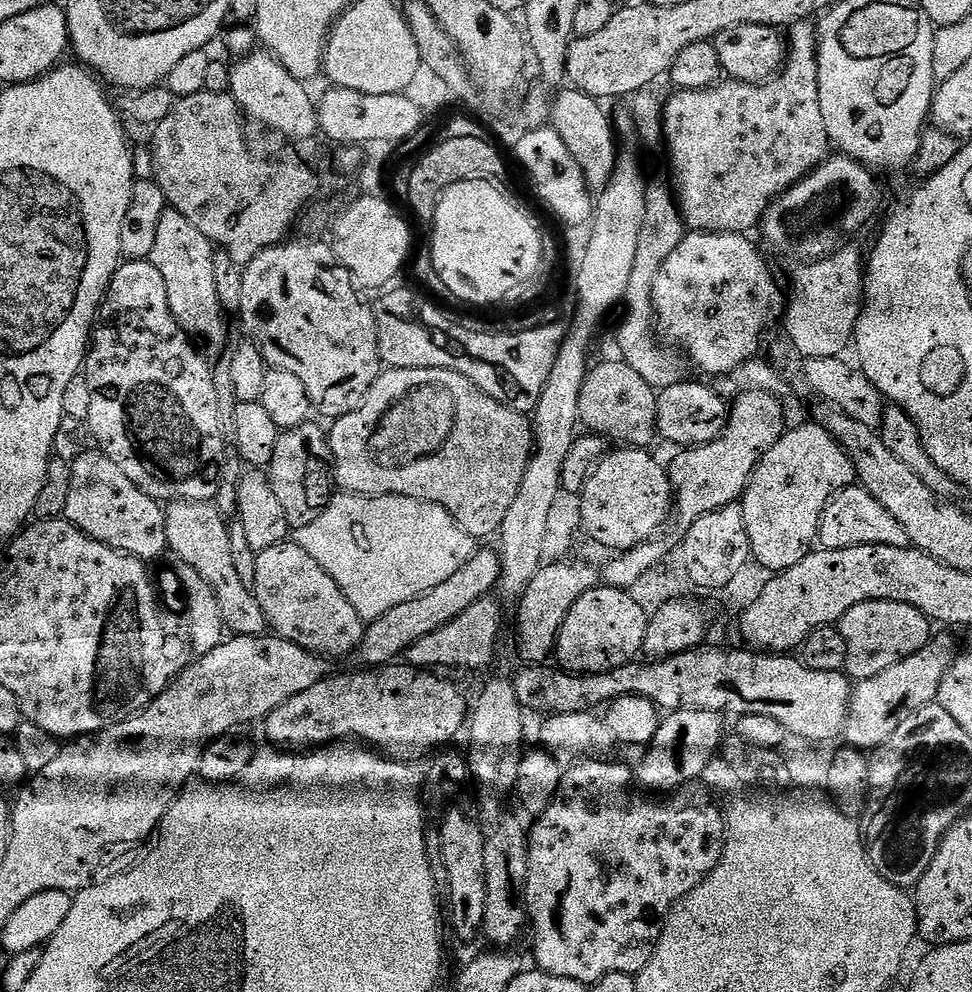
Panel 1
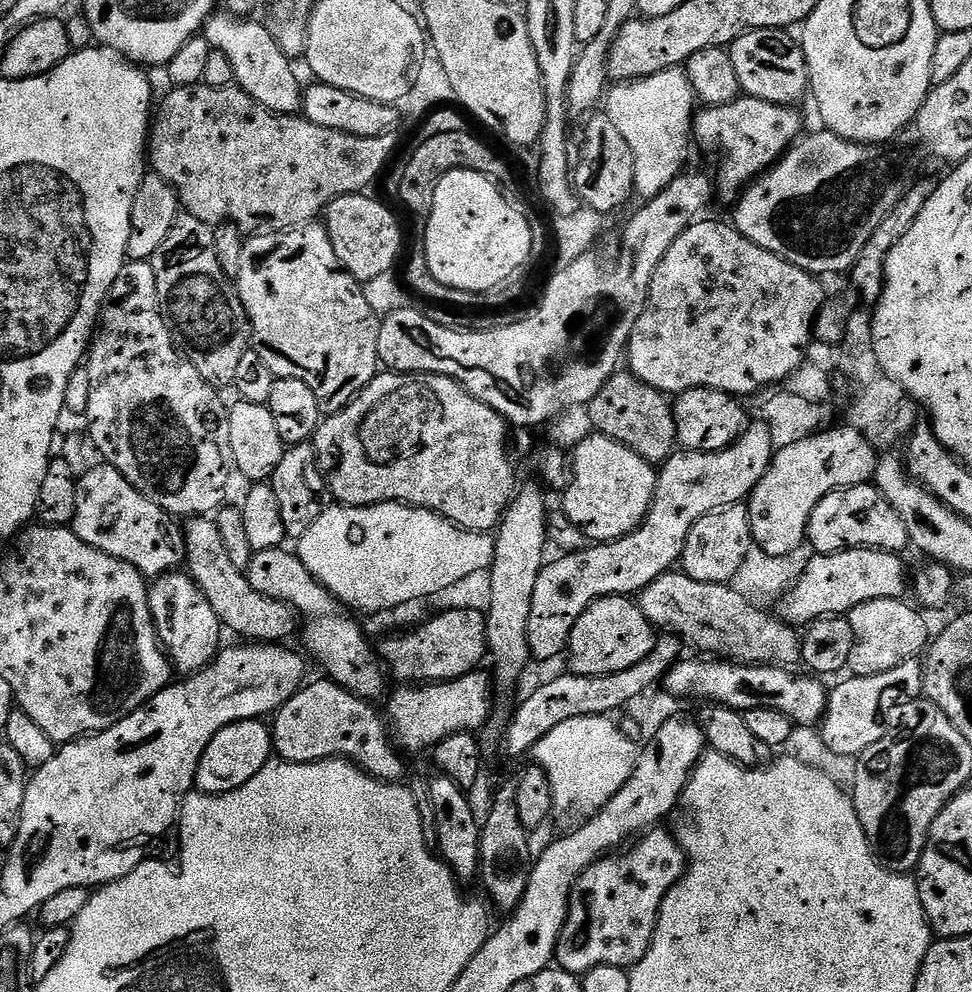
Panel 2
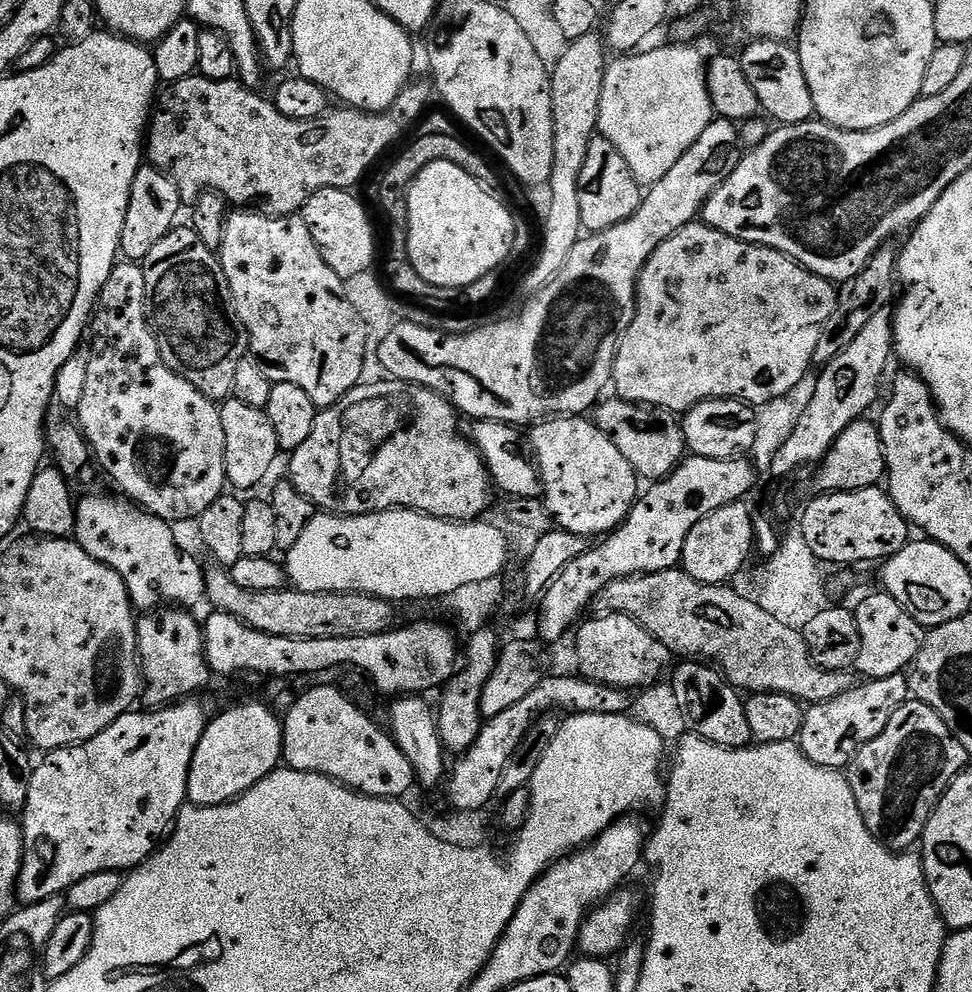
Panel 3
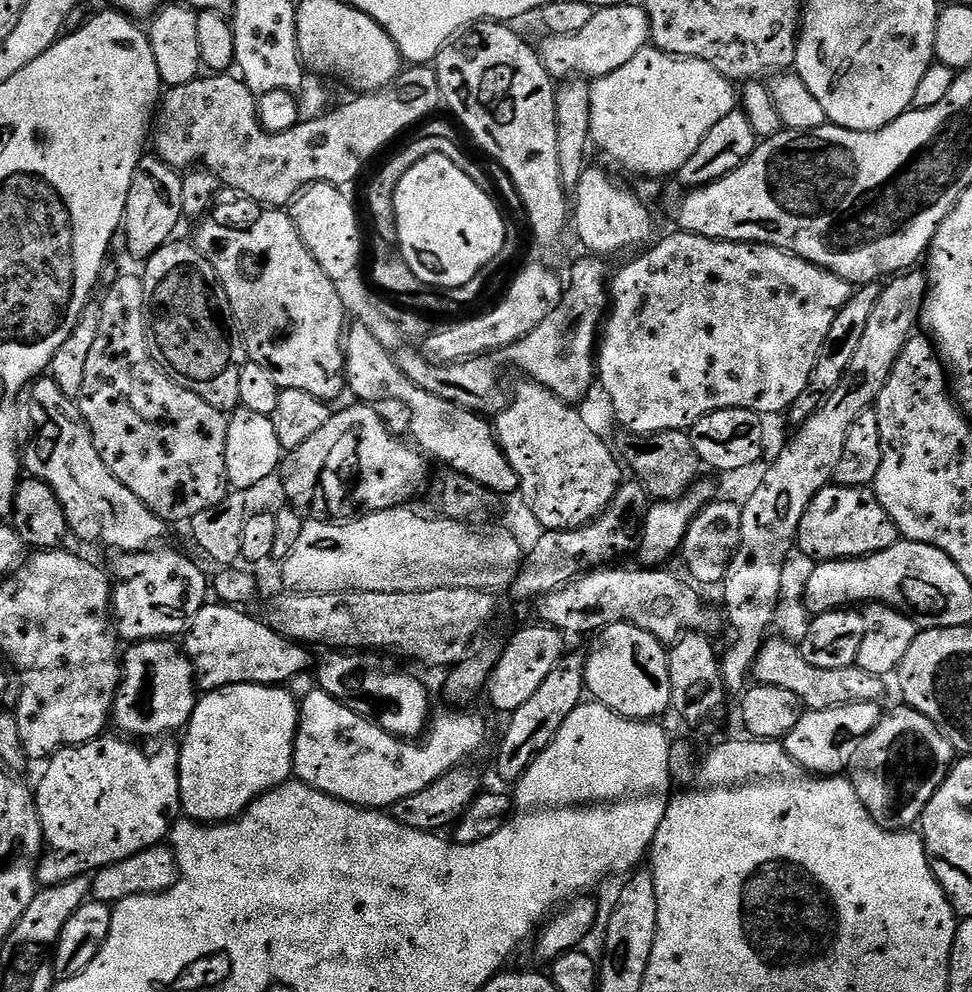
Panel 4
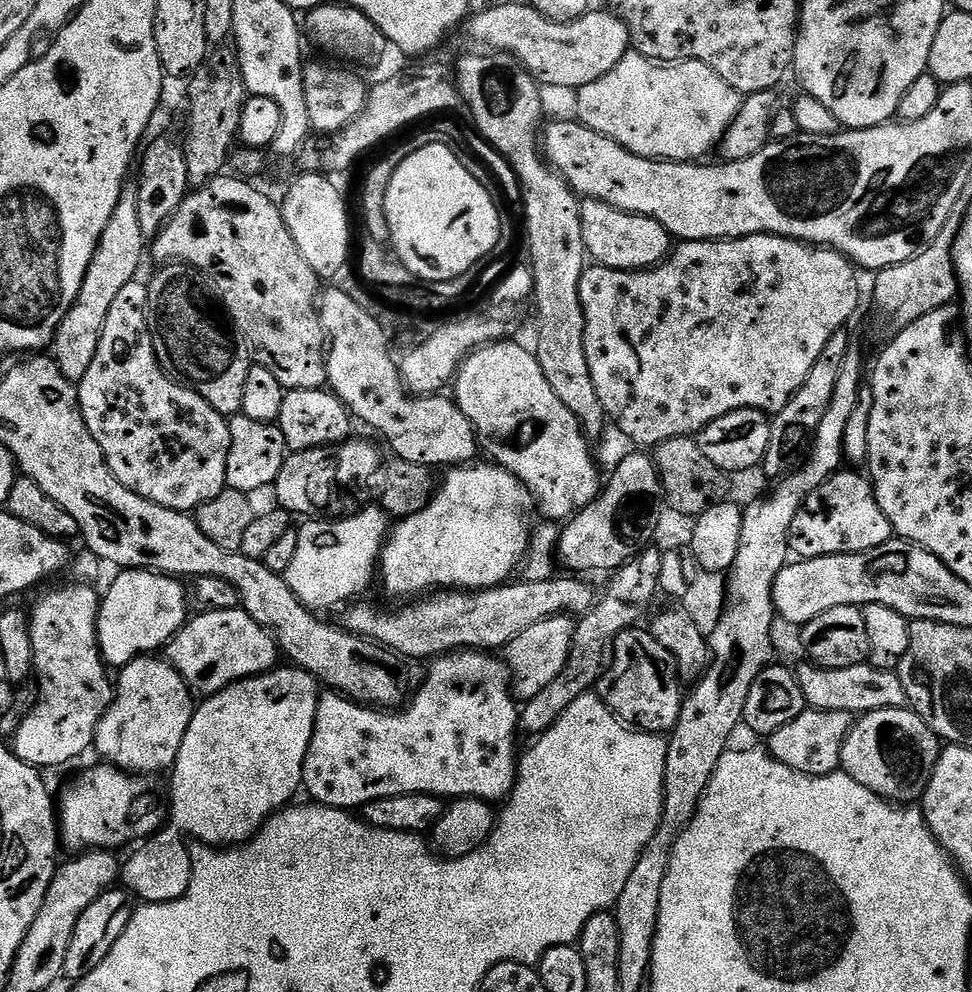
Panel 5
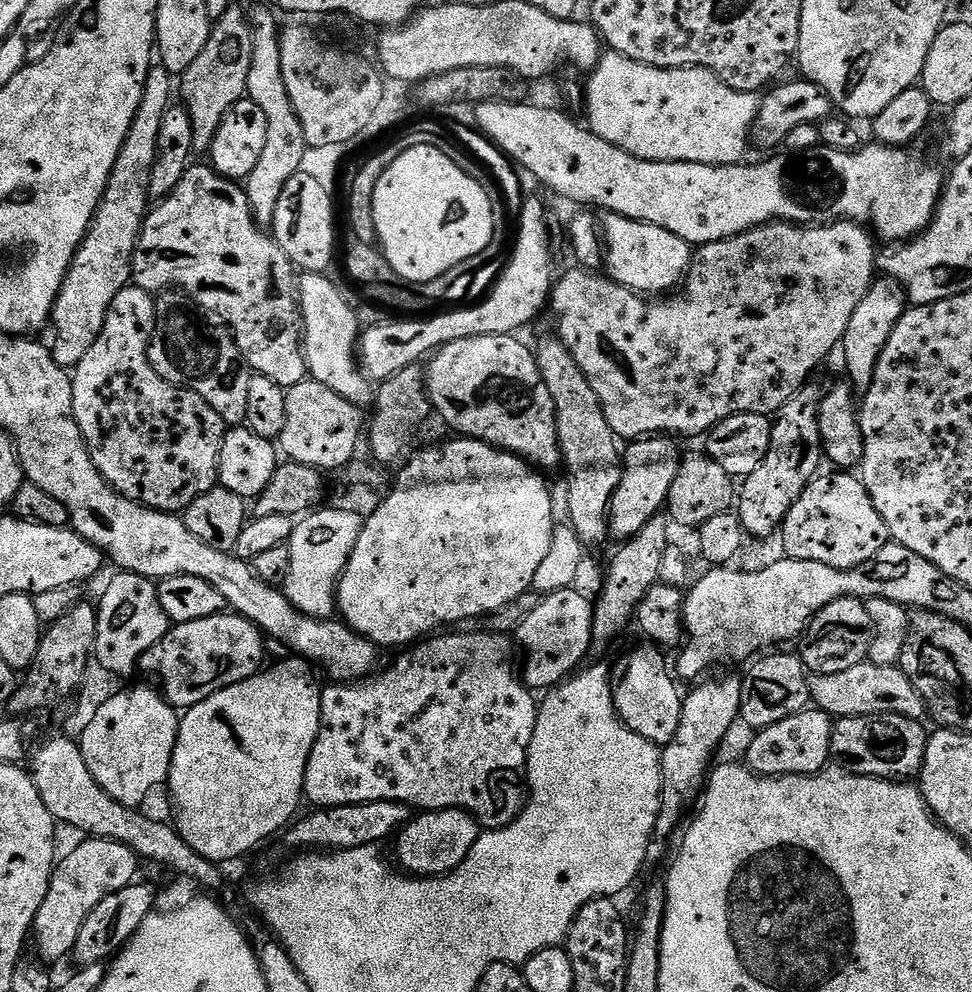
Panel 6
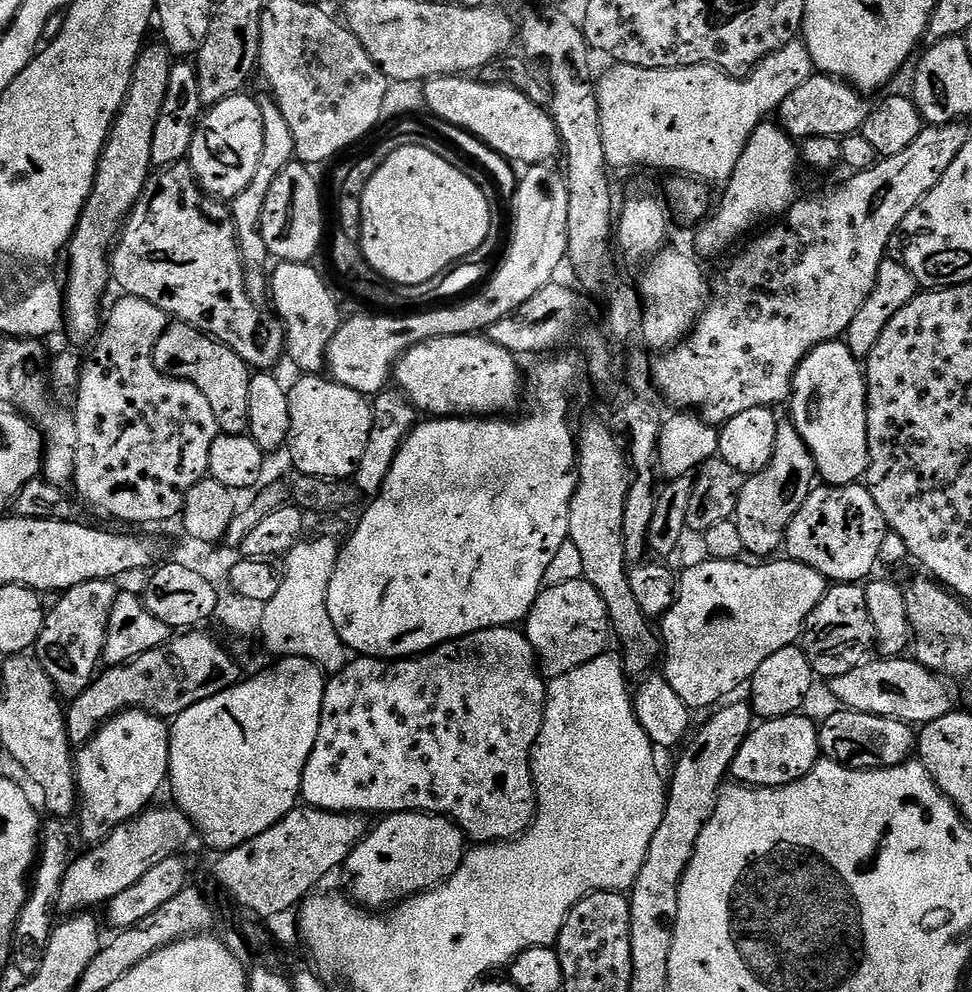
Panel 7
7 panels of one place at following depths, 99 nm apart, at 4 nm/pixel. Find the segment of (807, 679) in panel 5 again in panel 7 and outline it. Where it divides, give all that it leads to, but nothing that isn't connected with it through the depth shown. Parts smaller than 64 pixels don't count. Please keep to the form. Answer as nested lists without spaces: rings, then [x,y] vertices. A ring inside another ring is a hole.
[[[872,658],[830,680],[833,698],[847,711],[894,718],[913,726],[929,724],[953,711],[952,692],[943,683],[947,684],[914,658]]]

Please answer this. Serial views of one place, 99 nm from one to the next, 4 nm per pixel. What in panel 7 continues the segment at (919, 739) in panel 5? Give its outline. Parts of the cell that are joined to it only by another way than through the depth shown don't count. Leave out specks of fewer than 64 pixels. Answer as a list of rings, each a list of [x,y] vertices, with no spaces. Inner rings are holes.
[[[836,710],[819,721],[820,750],[823,759],[832,760],[844,768],[865,772],[871,768],[893,768],[913,759],[918,748],[918,732],[913,725],[874,714]]]

